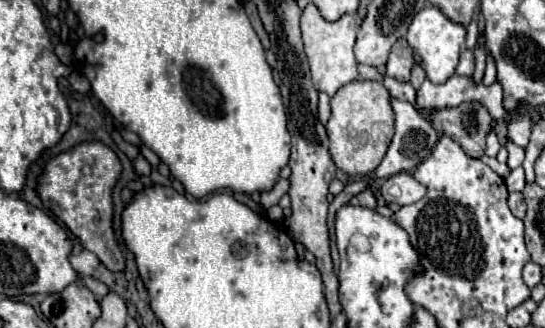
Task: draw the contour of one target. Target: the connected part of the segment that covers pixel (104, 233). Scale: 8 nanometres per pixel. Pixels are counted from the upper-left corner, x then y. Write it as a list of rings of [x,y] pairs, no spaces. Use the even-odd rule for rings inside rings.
[[[85,141],[69,151],[51,157],[45,163],[45,169],[37,181],[37,195],[43,201],[43,205],[49,207],[55,213],[55,217],[59,217],[79,239],[83,249],[95,253],[109,271],[125,269],[125,257],[115,241],[115,233],[111,227],[111,189],[117,181],[117,173],[117,155],[99,141]]]

